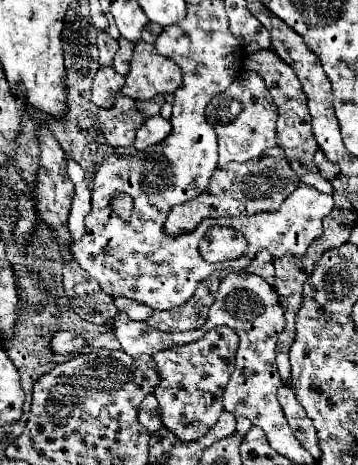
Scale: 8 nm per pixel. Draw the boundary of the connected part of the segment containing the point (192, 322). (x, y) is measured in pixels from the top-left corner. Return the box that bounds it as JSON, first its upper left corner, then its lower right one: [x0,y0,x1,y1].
[147,271,227,331]

